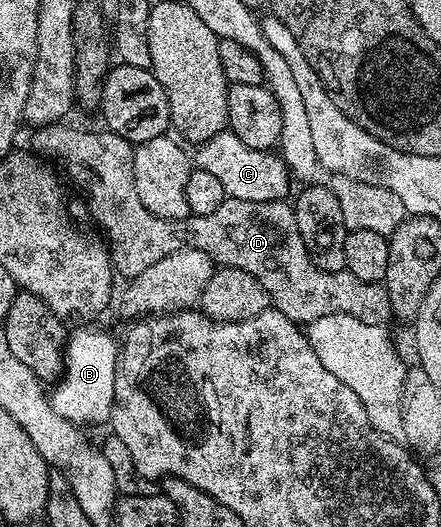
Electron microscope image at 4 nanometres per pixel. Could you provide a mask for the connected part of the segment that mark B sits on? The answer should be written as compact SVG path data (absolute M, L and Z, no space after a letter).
M80 328L67 337L63 375L56 389L51 389L52 408L71 424L89 426L109 419L114 402L114 374L116 373L117 341L112 341L100 328Z

